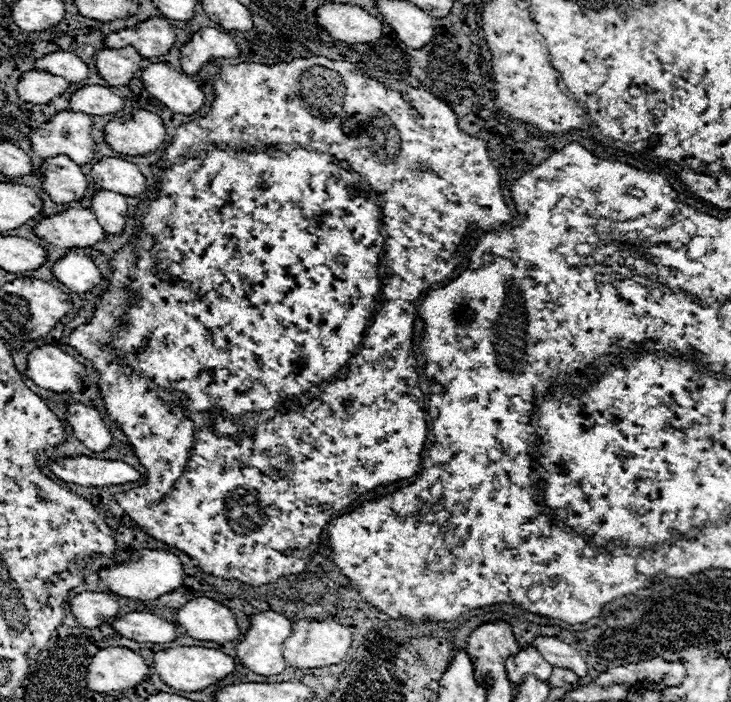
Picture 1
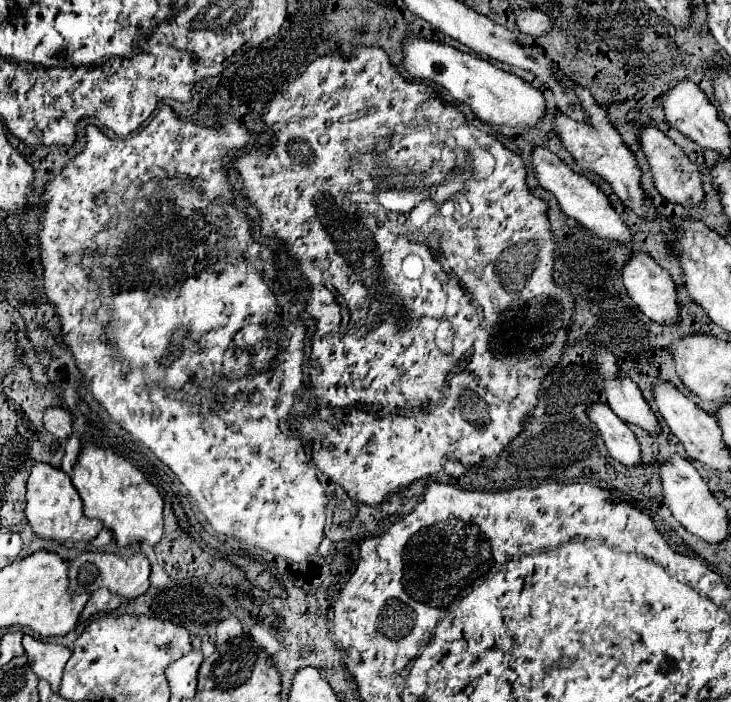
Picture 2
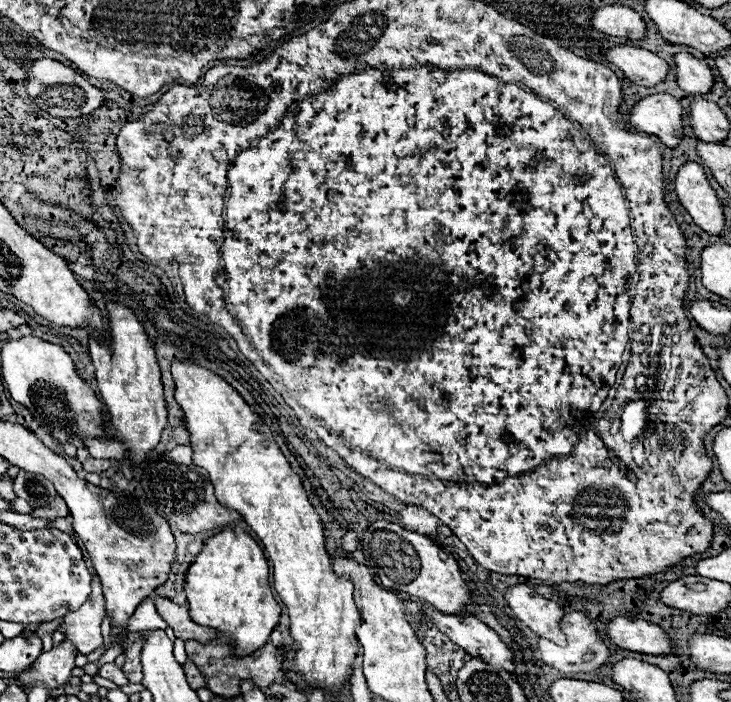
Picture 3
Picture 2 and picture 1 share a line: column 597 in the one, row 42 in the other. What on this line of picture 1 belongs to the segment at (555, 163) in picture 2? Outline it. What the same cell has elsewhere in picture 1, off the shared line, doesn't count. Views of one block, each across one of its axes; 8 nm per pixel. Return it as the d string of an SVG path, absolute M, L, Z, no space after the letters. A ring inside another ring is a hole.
M200 28L180 48L180 64L186 74L198 74L212 58L236 58L238 46L230 34L216 28Z

